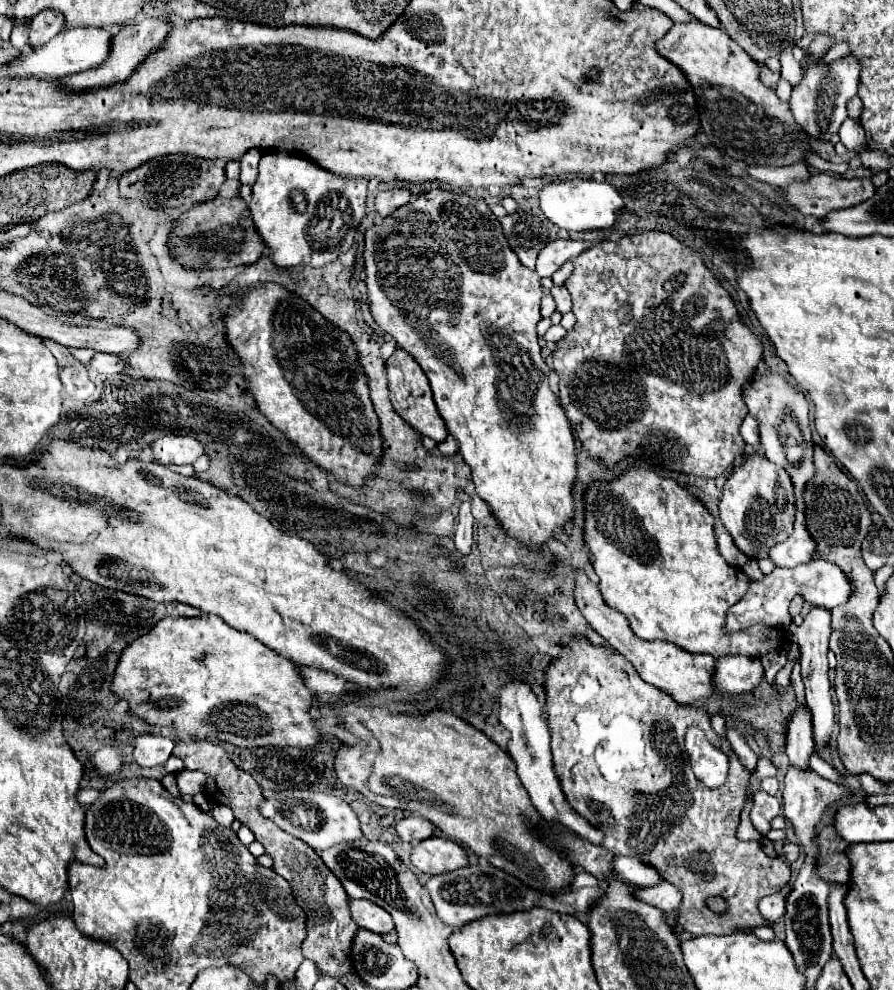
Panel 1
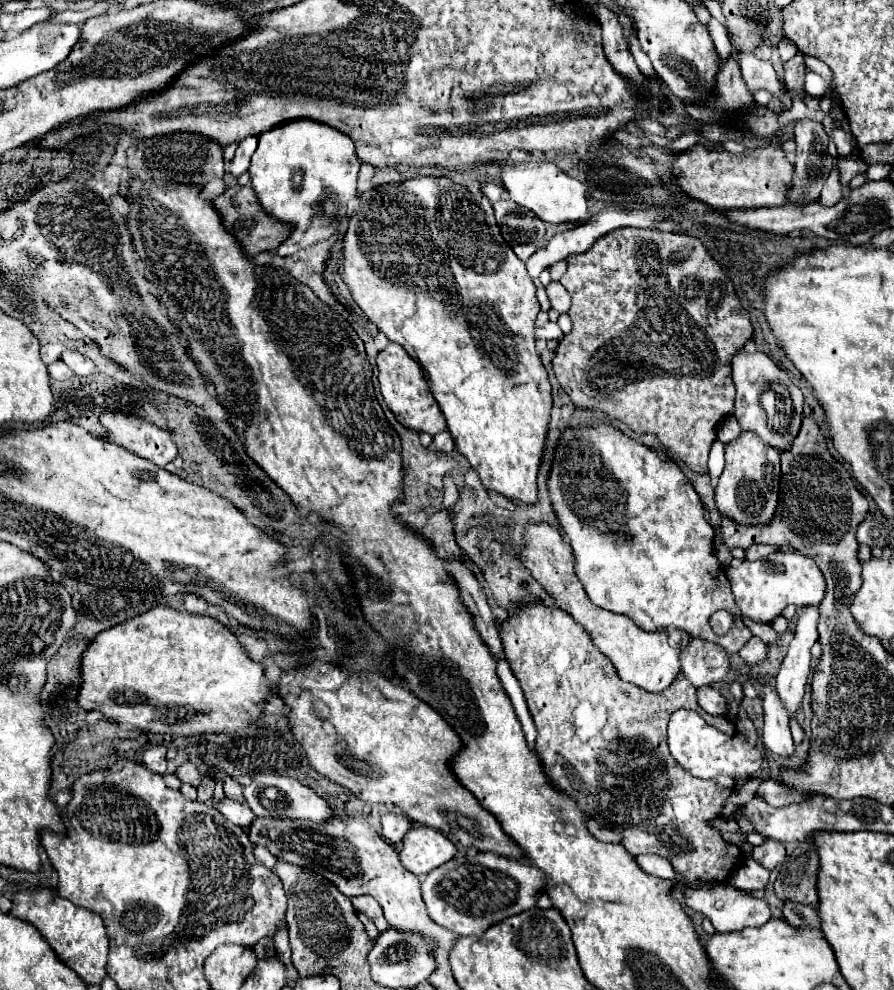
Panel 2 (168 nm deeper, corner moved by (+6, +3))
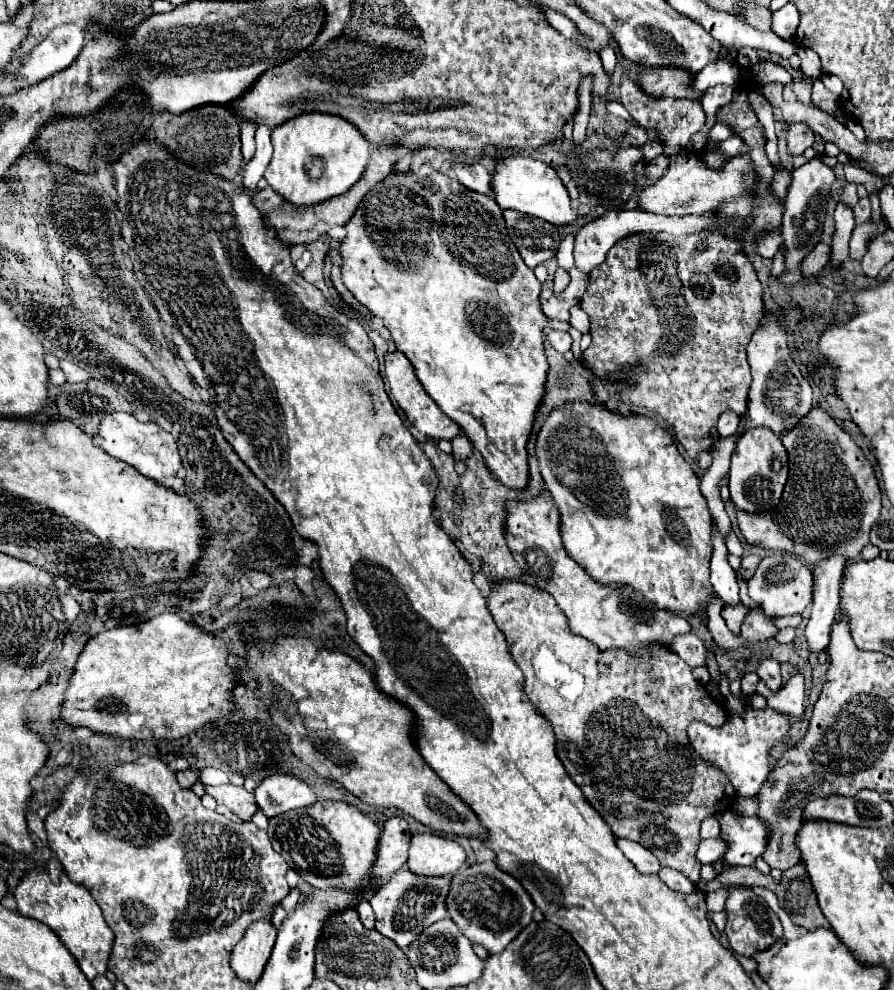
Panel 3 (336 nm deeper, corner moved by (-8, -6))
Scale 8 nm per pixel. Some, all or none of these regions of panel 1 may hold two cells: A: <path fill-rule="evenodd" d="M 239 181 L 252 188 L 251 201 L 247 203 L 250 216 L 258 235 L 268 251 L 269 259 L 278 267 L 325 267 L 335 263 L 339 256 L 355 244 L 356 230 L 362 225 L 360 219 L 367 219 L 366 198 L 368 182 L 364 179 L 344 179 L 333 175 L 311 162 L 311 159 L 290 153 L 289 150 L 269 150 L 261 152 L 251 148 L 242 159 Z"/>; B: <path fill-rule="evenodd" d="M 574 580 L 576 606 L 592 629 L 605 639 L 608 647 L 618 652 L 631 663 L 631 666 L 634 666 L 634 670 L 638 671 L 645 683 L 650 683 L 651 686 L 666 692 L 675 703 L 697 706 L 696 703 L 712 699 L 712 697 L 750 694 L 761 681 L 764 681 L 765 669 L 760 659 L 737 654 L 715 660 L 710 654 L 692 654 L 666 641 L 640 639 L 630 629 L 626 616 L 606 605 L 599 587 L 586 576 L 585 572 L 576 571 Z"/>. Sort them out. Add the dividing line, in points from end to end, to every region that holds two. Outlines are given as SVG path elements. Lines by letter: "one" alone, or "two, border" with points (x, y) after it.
A: two, border (263, 152), (258, 161), (258, 173), (252, 187)
B: two, border (715, 660), (712, 677), (713, 684), (719, 692), (725, 695)

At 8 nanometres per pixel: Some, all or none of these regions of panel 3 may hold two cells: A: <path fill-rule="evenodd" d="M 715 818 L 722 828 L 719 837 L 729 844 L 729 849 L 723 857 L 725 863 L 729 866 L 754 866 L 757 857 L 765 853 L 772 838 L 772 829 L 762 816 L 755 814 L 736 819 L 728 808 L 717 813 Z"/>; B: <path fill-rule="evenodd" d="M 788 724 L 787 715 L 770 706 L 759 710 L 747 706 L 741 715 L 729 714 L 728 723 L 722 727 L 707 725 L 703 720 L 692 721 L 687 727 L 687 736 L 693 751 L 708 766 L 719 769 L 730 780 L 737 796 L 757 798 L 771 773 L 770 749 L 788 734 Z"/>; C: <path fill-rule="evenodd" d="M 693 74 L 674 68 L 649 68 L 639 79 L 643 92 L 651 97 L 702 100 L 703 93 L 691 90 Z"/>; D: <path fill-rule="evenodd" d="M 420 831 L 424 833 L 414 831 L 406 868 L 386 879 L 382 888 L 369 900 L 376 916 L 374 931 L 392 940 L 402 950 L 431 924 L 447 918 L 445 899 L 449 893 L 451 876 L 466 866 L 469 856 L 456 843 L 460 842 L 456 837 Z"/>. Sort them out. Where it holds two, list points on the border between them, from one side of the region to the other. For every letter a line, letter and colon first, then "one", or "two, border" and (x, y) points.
A: one
B: one
C: one
D: two, border (405, 868), (421, 876), (450, 876)

